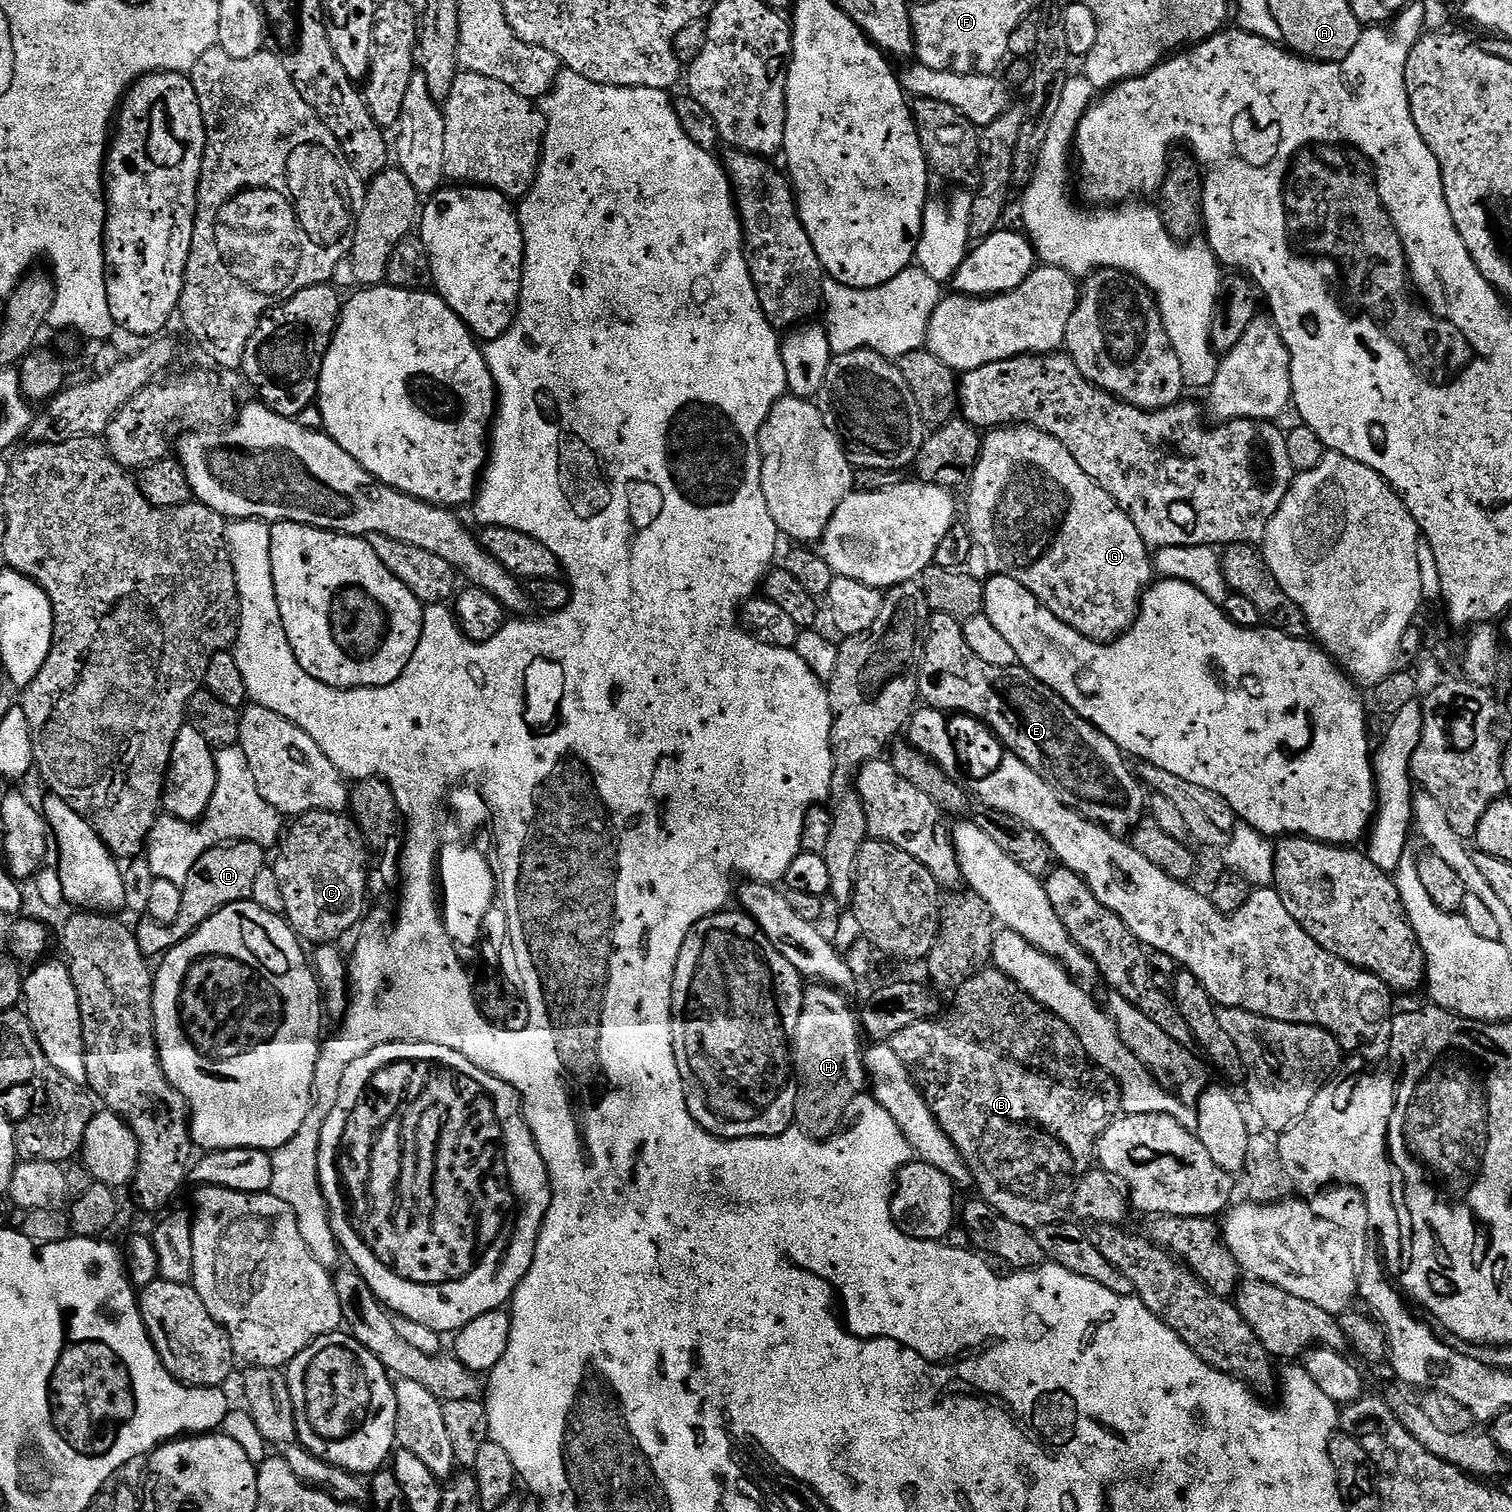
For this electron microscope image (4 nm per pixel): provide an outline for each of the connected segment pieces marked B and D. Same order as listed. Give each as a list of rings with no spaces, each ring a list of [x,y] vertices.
[[[989,966],[977,976],[971,976],[966,983],[955,989],[954,996],[956,1001],[953,1002],[948,1016],[946,1012],[937,1019],[923,1020],[914,1026],[906,1026],[906,1030],[894,1034],[894,1038],[890,1041],[894,1054],[902,1058],[908,1073],[919,1084],[921,1092],[928,1100],[938,1126],[942,1126],[950,1142],[954,1142],[954,1146],[962,1154],[968,1167],[972,1169],[974,1188],[980,1191],[977,1193],[982,1199],[991,1204],[994,1210],[1010,1218],[1010,1222],[1018,1222],[1018,1226],[1023,1228],[1035,1230],[1047,1224],[1061,1223],[1073,1211],[1076,1187],[1093,1167],[1096,1144],[1100,1141],[1100,1135],[1121,1115],[1120,1086],[1112,1075],[1092,1063],[1078,1034],[1074,1034],[1074,1030],[1070,1030],[1070,1026],[1062,1022],[1062,1018],[1058,1018],[1050,1010],[1043,1008],[1006,974],[996,971],[995,967]]]
[[[241,840],[231,844],[225,844],[218,848],[212,848],[202,858],[194,862],[192,876],[183,885],[182,894],[182,914],[173,924],[160,924],[151,918],[144,918],[140,925],[135,925],[136,941],[144,955],[149,958],[163,957],[168,949],[178,946],[202,922],[206,922],[218,910],[230,906],[234,902],[242,902],[249,899],[254,890],[254,882],[258,879],[258,874],[266,867],[265,849],[260,848],[254,842]]]

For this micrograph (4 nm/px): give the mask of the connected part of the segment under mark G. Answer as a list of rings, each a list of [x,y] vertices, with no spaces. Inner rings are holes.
[[[1005,426],[989,431],[983,437],[980,457],[967,492],[966,523],[973,541],[984,542],[984,538],[988,538],[994,510],[1002,508],[1012,520],[1018,520],[1018,514],[1022,514],[1018,508],[1032,508],[1028,514],[1046,514],[1046,520],[1036,520],[1036,516],[1032,516],[1032,526],[1028,520],[1026,534],[1032,538],[1032,562],[1028,556],[1024,558],[1024,566],[1018,570],[1018,582],[1022,582],[1022,586],[1037,596],[1059,620],[1066,622],[1066,626],[1078,630],[1089,640],[1101,642],[1111,642],[1132,627],[1140,610],[1140,601],[1154,580],[1150,549],[1142,534],[1138,534],[1138,525],[1116,505],[1111,494],[1102,490],[1102,486],[1098,486],[1098,482],[1074,462],[1074,454],[1070,454],[1062,442],[1042,430],[1027,426]]]

